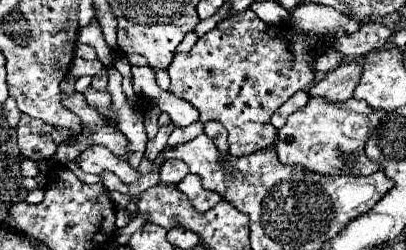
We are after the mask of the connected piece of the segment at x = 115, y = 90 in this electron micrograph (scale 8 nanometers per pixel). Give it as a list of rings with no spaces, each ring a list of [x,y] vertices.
[[[109,65],[107,75],[109,75],[107,91],[111,93],[111,99],[113,99],[111,107],[119,115],[117,117],[117,127],[119,127],[119,131],[123,131],[127,135],[129,147],[133,151],[133,155],[129,157],[129,163],[133,163],[133,167],[137,167],[143,153],[145,153],[145,145],[147,145],[147,133],[145,133],[145,127],[143,127],[143,115],[135,113],[129,107],[129,103],[125,99],[125,93],[121,89],[121,79],[123,79],[121,73],[113,65]]]

